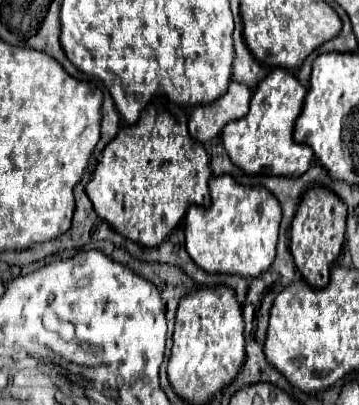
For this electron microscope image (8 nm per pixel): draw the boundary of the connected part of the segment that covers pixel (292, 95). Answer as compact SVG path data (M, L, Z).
M277 67L269 71L265 81L261 81L261 85L253 91L249 113L223 127L221 141L231 161L247 173L287 177L305 173L313 161L313 151L305 147L305 143L297 143L293 137L293 127L301 113L305 93L305 87L287 69Z

